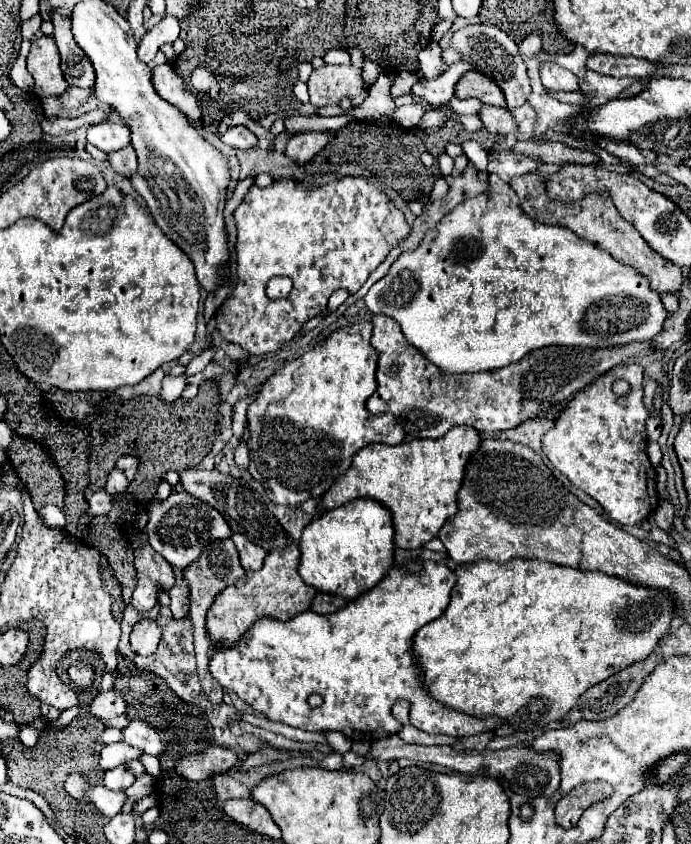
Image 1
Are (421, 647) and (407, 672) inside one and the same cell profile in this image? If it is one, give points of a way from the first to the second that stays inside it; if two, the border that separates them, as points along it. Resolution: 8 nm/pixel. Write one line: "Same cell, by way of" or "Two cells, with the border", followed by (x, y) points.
Two cells, with the border (443, 614), (437, 620), (426, 624), (426, 626), (416, 632), (411, 647), (417, 667), (421, 670), (423, 689), (426, 689), (426, 692), (435, 701)

